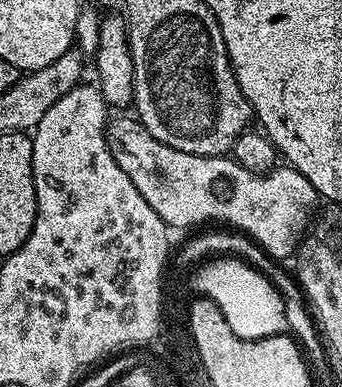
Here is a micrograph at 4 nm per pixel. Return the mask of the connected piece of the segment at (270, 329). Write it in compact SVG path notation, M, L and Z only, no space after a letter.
M234 257L214 258L200 264L192 273L191 287L198 296L206 296L217 303L225 315L230 330L239 338L265 338L280 336L289 331L288 313L284 299L275 290L271 281L263 273Z

